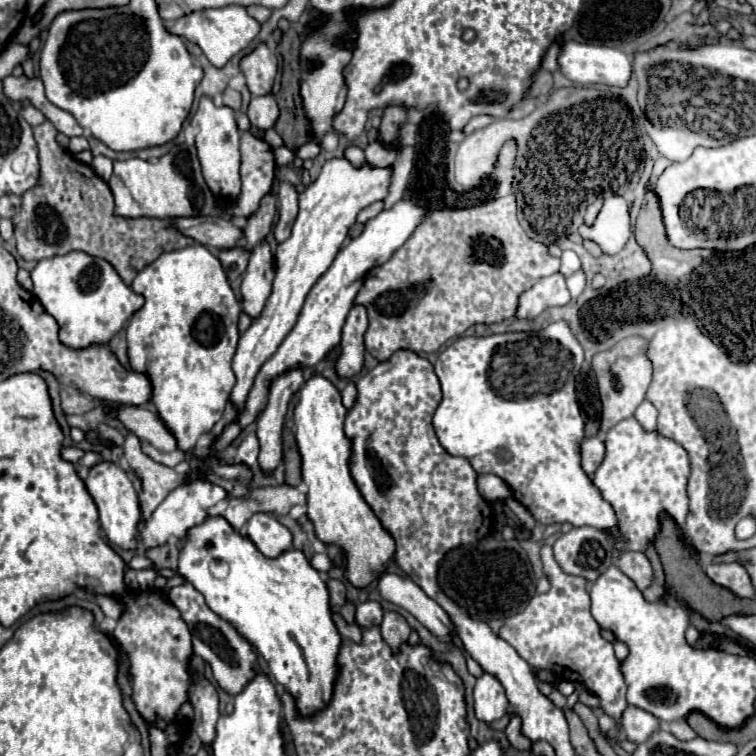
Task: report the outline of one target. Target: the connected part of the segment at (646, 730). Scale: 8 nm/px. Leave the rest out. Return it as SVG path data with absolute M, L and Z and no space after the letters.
M629 705L619 719L619 727L629 741L643 743L655 729L659 729L659 719L643 709Z

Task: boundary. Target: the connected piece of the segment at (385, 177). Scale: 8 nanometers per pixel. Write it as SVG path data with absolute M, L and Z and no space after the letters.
M335 157L323 165L321 175L315 179L315 183L311 183L299 195L299 215L295 219L293 233L287 241L279 243L275 253L277 273L271 297L267 299L261 315L255 317L251 327L241 335L237 353L233 357L233 371L237 383L231 391L231 401L237 409L243 407L261 365L277 351L279 343L295 325L307 293L321 279L323 271L331 267L335 255L339 253L339 247L347 237L349 227L355 223L357 213L375 201L383 201L389 195L391 179L393 167L371 167L365 161L357 169L345 157Z

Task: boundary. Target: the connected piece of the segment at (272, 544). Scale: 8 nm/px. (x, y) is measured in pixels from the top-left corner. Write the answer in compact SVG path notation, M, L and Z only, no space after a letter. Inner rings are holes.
M255 513L249 519L247 535L255 543L255 547L259 547L259 551L263 551L263 555L279 555L279 551L289 551L291 549L291 541L293 541L289 529L283 527L273 515L267 515L267 513Z

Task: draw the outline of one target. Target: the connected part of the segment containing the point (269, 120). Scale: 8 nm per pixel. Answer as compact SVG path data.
M272 94L253 97L247 109L251 125L257 129L271 129L279 117L279 109Z

